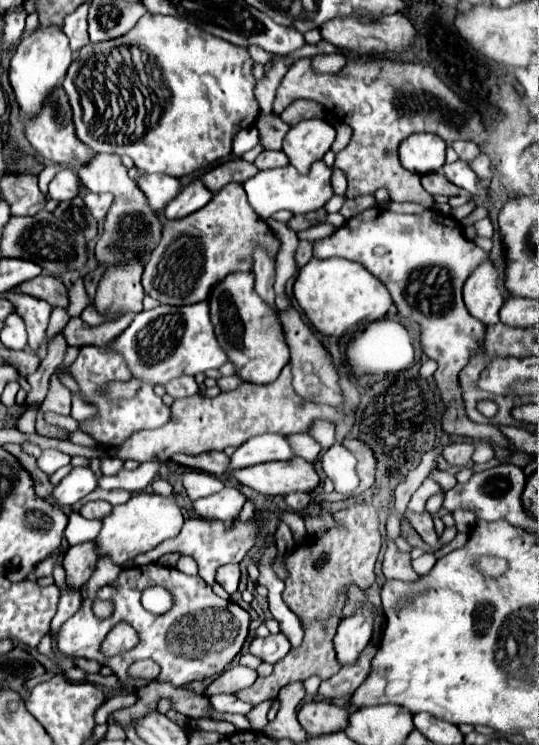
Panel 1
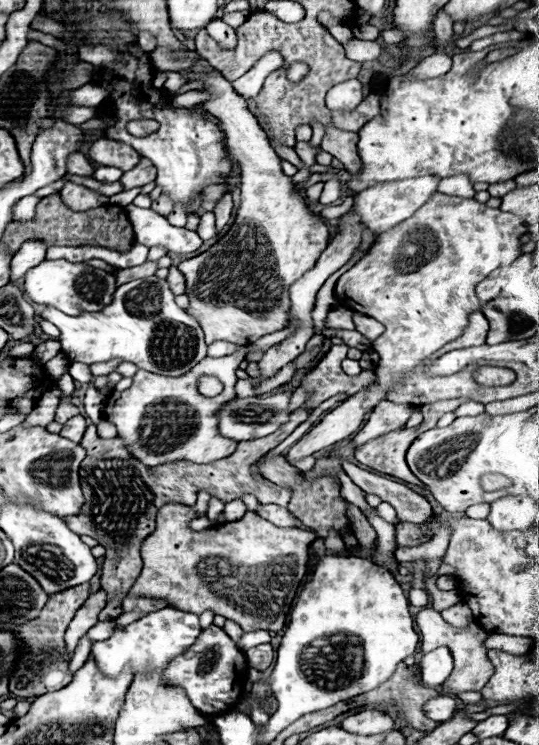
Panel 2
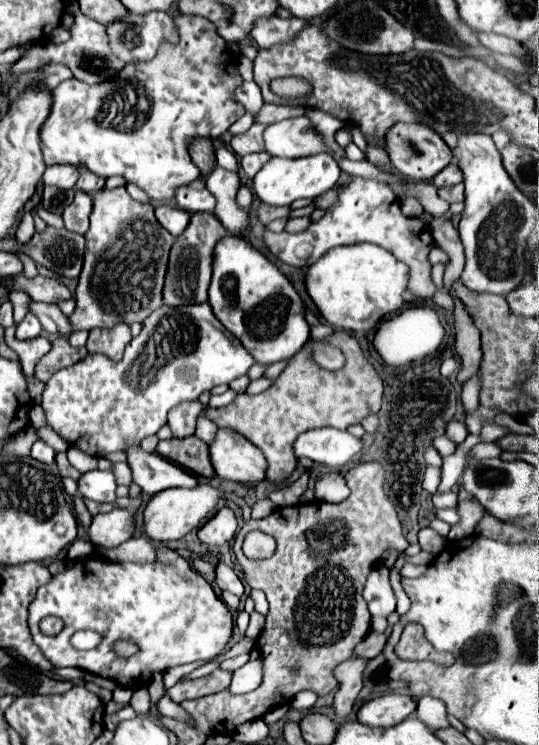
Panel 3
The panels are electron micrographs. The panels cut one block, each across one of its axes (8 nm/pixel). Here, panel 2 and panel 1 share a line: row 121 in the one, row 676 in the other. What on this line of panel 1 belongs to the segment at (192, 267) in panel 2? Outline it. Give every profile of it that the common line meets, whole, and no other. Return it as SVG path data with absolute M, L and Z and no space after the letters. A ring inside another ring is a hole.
M244 666L226 668L210 686L206 686L204 696L212 696L212 694L220 694L220 692L234 694L236 690L250 686L256 678L258 678L258 674L252 668L244 668Z

